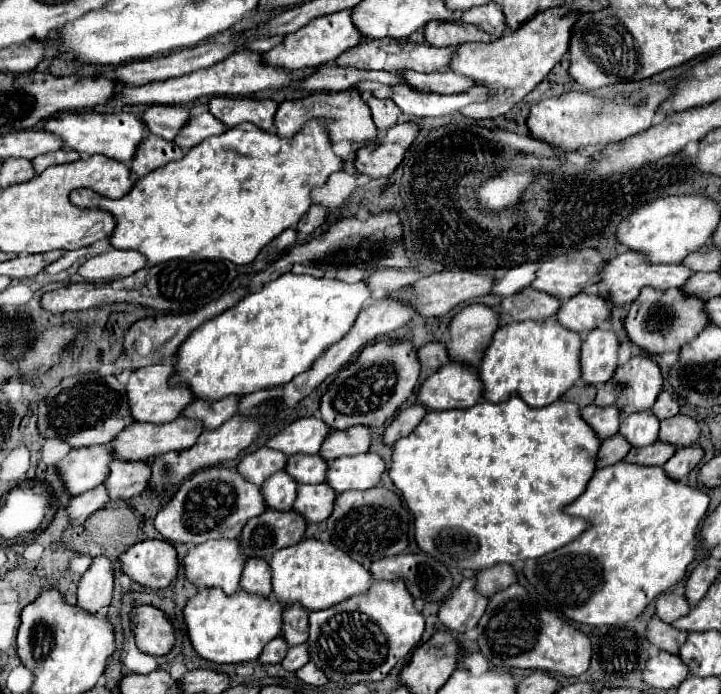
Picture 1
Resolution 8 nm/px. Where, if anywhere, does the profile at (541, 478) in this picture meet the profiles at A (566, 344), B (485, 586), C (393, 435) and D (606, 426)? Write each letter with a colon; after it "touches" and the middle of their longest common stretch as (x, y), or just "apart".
A: touches (522, 399)
B: touches (492, 566)
C: touches (412, 430)
D: touches (589, 424)

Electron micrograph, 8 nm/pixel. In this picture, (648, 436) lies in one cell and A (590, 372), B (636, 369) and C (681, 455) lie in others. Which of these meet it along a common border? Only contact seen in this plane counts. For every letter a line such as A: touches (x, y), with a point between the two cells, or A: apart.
A: apart
B: touches (635, 411)
C: apart

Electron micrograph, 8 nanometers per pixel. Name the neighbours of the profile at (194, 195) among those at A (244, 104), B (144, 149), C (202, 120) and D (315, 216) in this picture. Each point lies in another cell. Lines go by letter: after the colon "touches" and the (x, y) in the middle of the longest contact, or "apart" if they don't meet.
A: touches (253, 124)
B: touches (163, 165)
C: touches (207, 138)
D: touches (303, 215)

